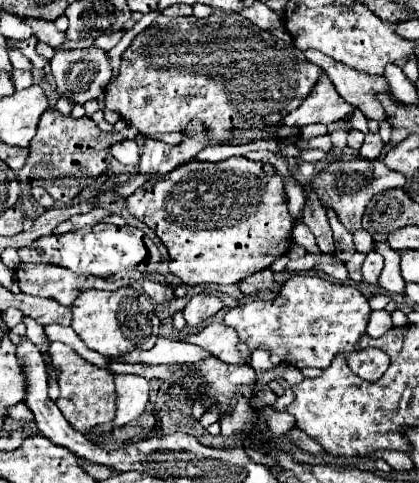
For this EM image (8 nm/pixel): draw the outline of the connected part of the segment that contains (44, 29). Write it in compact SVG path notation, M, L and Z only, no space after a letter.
M27 18L25 22L35 30L37 40L49 44L51 48L57 48L57 46L61 46L65 42L65 34L59 32L53 22L33 22L33 18Z

